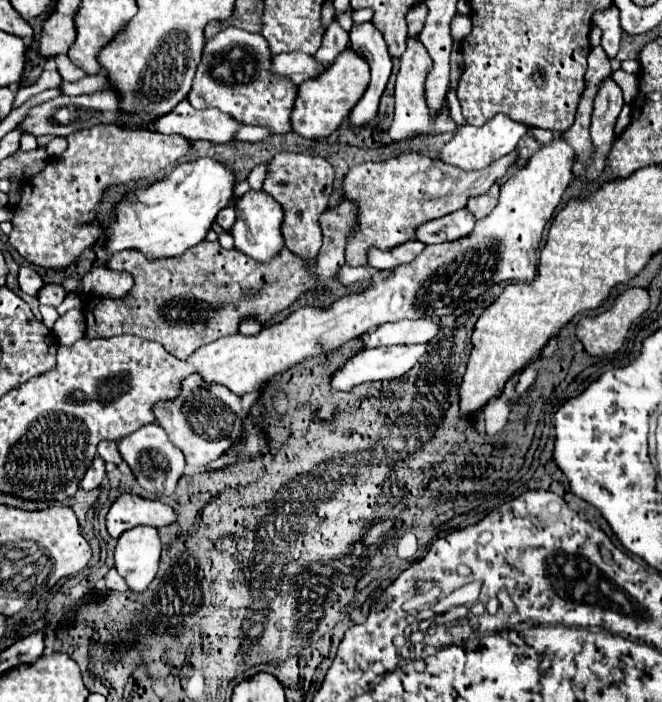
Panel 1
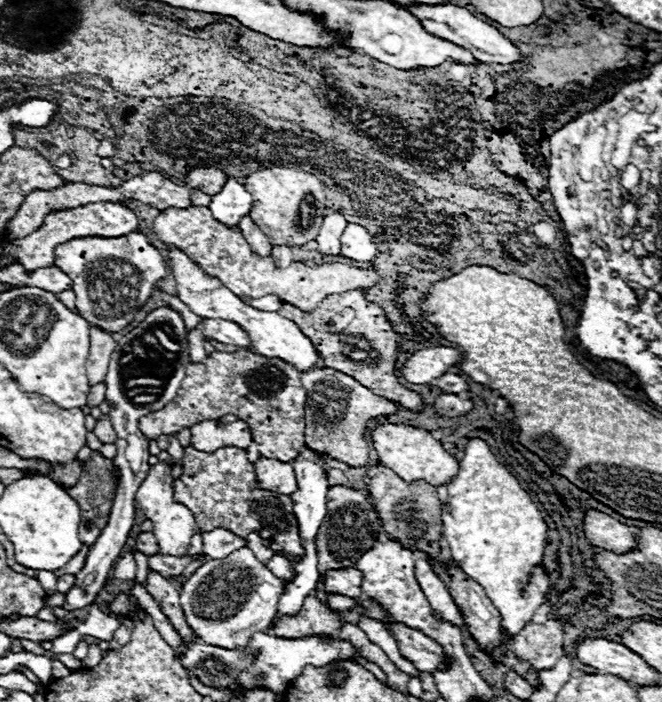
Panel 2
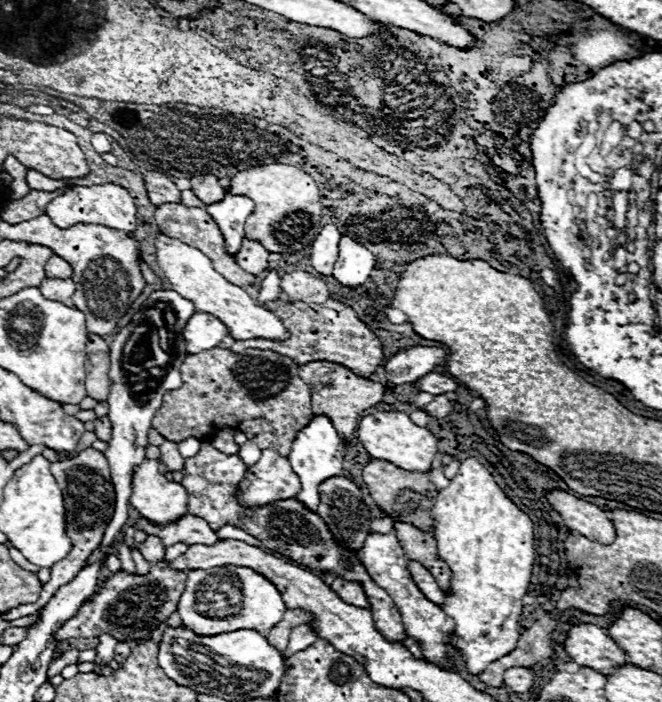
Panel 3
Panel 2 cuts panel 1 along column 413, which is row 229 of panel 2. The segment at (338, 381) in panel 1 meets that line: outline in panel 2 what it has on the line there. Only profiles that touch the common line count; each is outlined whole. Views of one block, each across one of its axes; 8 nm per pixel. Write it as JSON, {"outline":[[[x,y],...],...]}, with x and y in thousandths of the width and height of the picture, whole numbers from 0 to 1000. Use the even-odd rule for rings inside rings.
{"outline":[[[526,319],[523,328],[517,330],[517,353],[514,353],[514,362],[517,365],[526,365],[532,370],[541,370],[541,373],[553,373],[553,370],[562,370],[565,362],[568,362],[568,348],[562,345],[562,336],[556,333],[553,325],[541,322],[541,319]]]}

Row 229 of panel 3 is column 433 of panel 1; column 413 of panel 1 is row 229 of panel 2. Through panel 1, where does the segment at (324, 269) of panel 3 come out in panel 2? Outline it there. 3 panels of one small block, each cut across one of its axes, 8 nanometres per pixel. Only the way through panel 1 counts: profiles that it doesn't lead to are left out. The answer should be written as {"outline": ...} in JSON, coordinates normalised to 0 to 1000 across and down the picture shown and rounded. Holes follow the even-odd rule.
{"outline":[[[502,302],[502,305],[489,308],[483,333],[477,339],[480,356],[486,362],[514,362],[514,336],[517,336],[523,319],[526,316],[514,302]]]}

